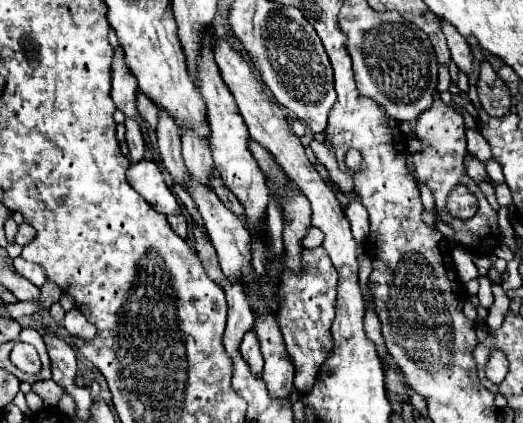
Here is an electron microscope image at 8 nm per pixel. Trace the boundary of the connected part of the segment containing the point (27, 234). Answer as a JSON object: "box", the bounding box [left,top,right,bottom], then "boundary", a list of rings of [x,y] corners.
{"box":[16,224,36,246],"boundary":[[[20,224],[18,234],[16,234],[16,244],[18,246],[26,246],[28,242],[32,242],[34,236],[36,236],[36,232],[34,232],[34,228],[30,224]]]}

